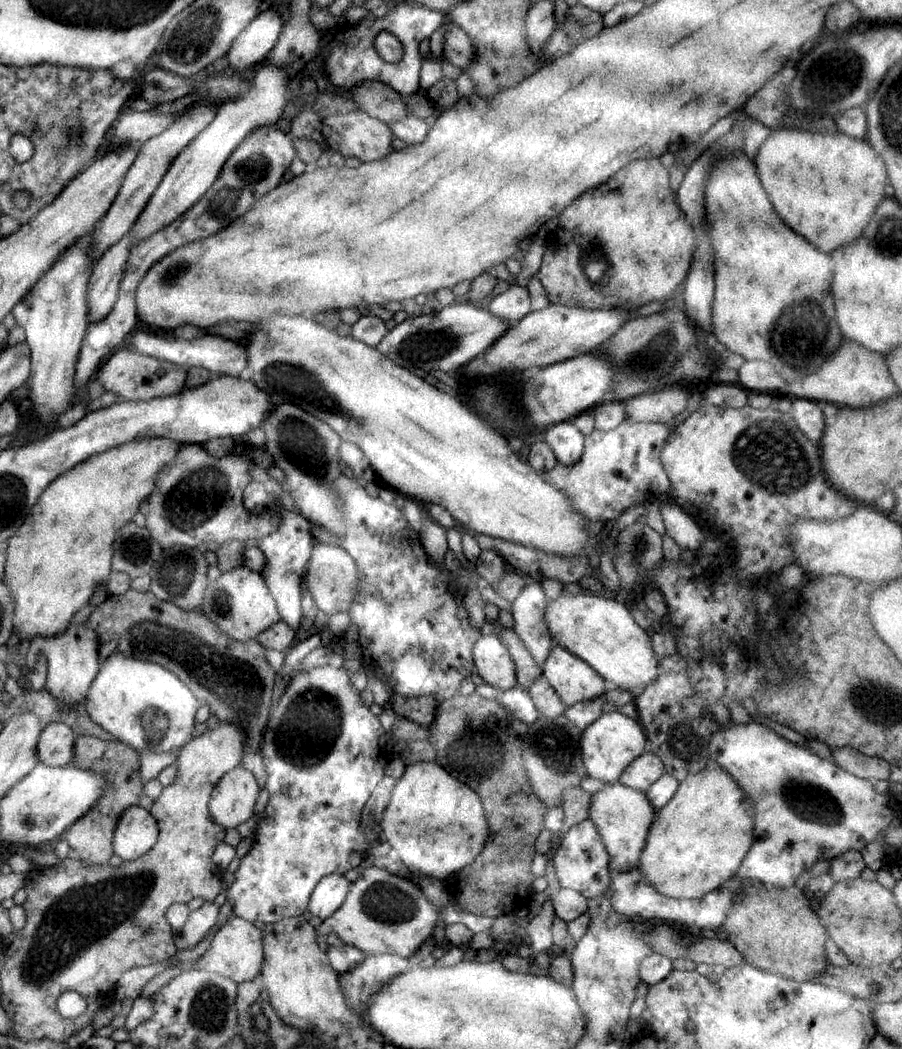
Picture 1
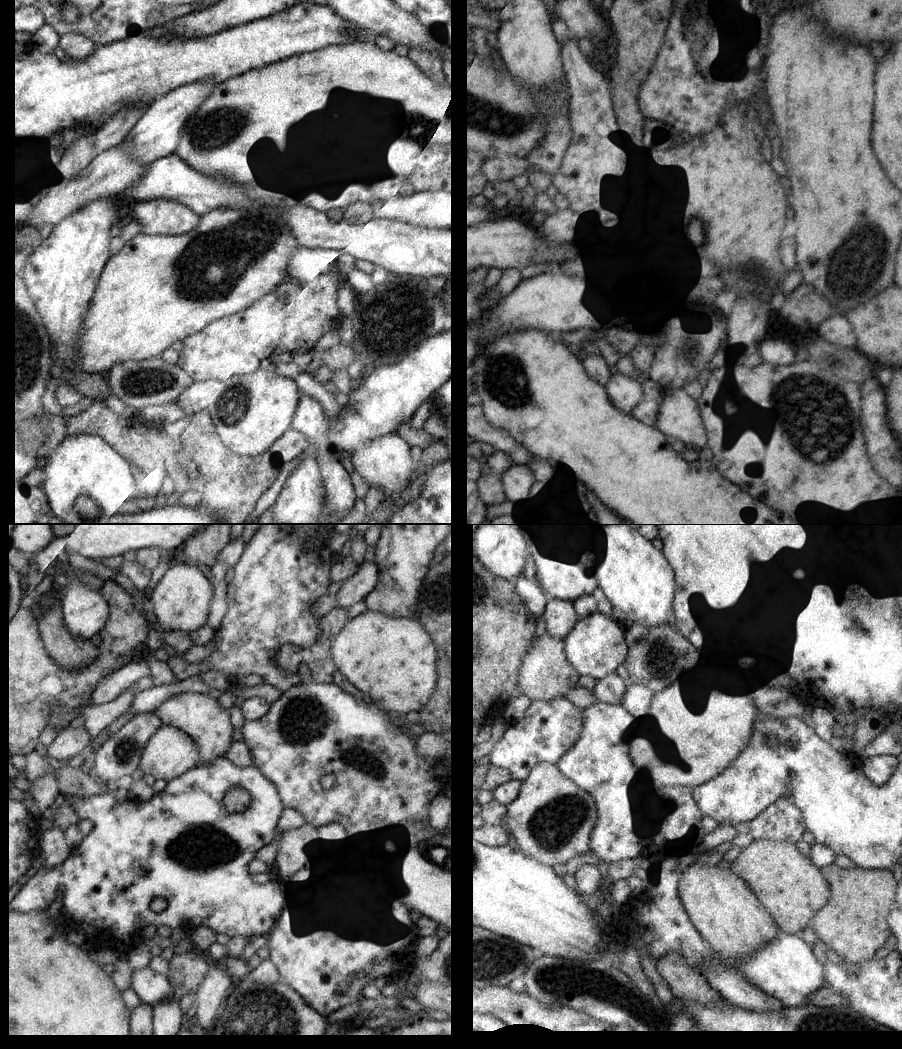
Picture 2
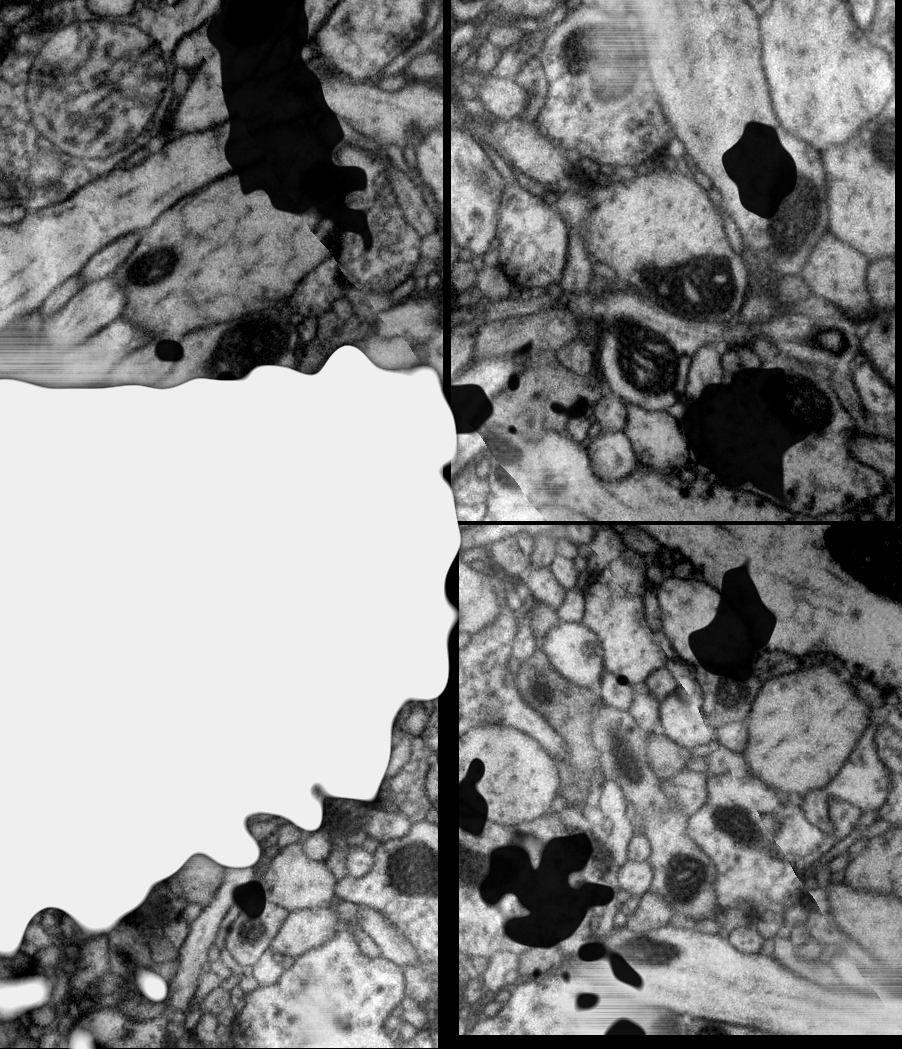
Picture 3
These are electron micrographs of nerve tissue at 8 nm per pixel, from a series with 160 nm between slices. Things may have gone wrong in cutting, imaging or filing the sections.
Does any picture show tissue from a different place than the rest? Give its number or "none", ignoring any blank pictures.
none

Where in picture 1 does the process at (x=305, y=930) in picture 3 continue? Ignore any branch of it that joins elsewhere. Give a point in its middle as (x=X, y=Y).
(x=236, y=953)

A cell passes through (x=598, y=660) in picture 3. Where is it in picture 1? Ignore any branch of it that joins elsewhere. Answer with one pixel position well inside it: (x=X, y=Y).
(x=496, y=669)

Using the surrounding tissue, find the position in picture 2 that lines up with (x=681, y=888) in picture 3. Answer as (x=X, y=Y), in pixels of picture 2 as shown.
(x=548, y=816)

